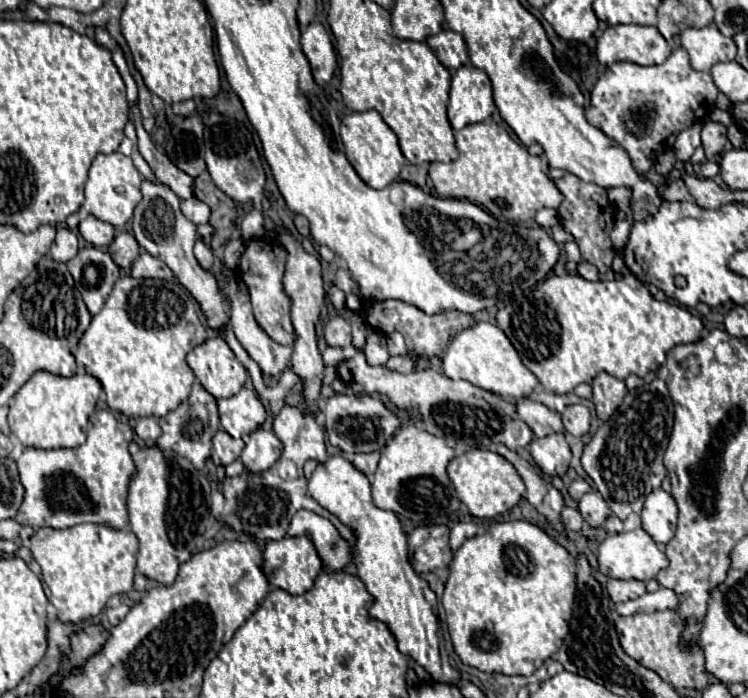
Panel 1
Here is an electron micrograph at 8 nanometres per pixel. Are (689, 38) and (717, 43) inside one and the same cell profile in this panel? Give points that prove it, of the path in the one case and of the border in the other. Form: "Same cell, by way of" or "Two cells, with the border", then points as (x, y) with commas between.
Same cell, by way of (716, 45)

